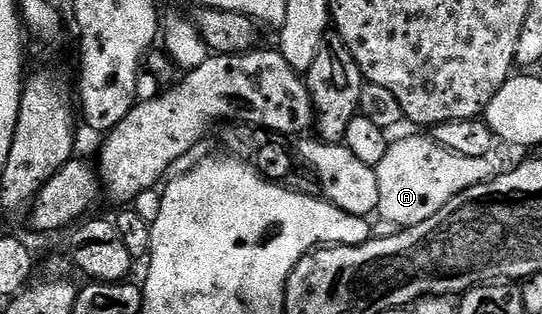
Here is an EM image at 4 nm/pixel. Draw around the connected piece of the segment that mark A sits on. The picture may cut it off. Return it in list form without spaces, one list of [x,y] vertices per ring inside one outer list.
[[[408,136],[398,141],[395,139],[374,168],[378,176],[377,215],[398,228],[417,226],[434,216],[443,204],[466,188],[505,175],[518,164],[518,154],[520,148],[516,144],[502,141],[493,143],[492,153],[486,157],[468,157],[458,156],[442,148],[428,136]]]

